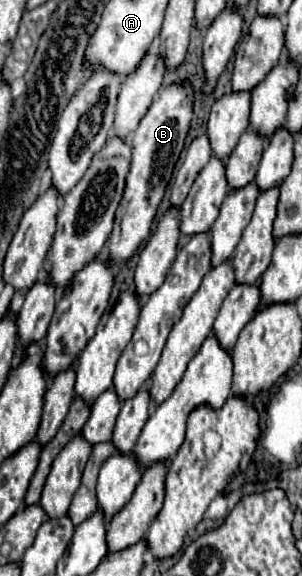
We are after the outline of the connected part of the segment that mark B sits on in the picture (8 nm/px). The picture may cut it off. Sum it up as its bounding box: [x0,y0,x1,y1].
[107,79,195,263]

